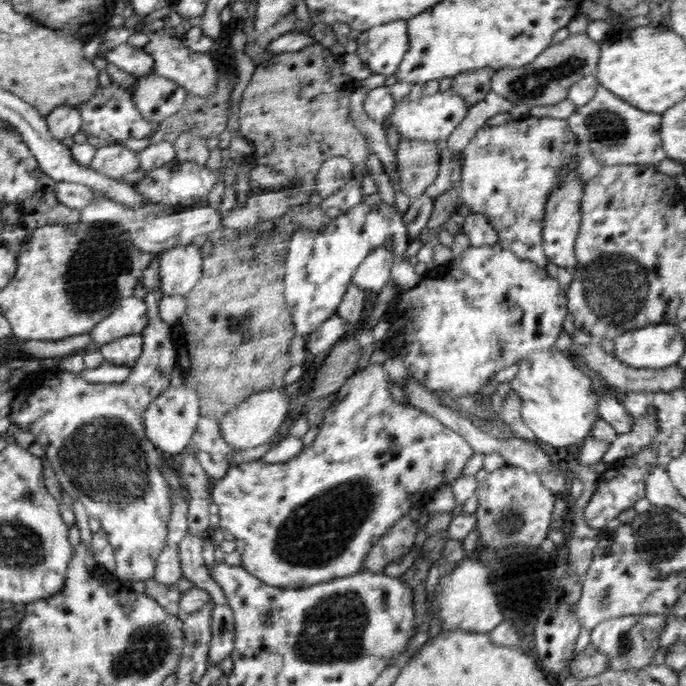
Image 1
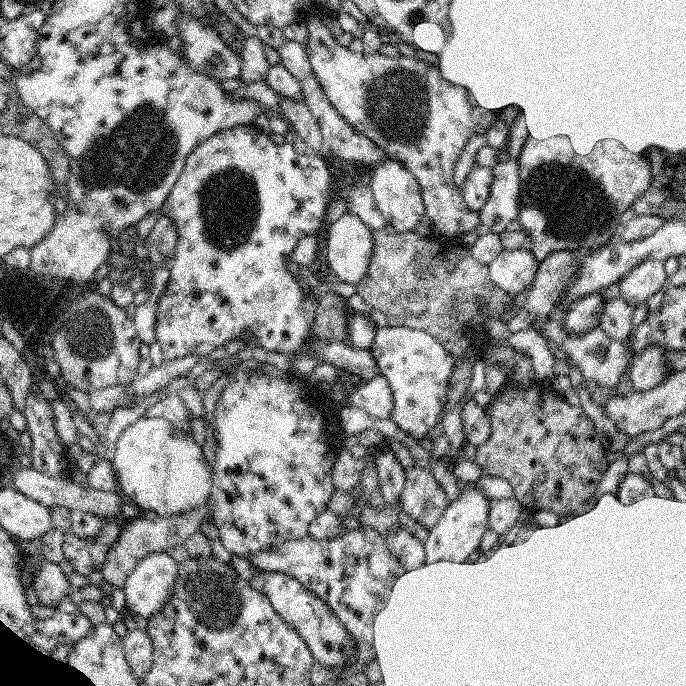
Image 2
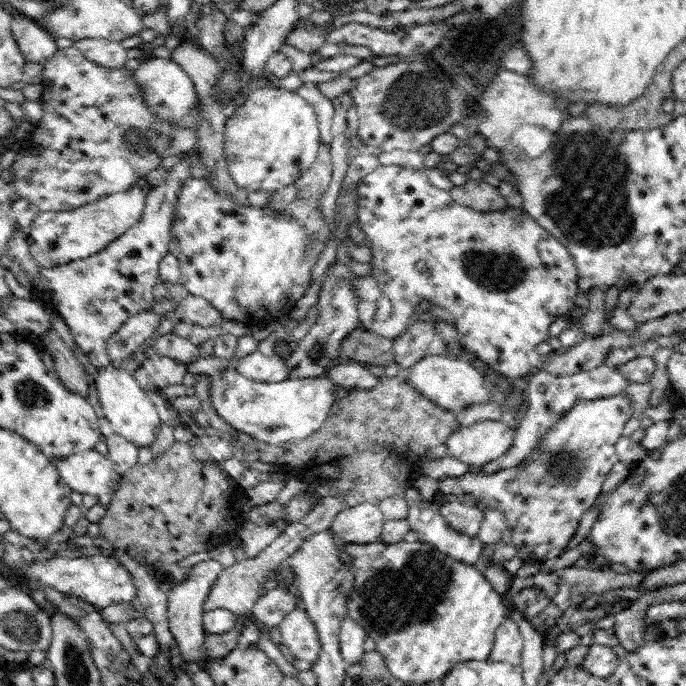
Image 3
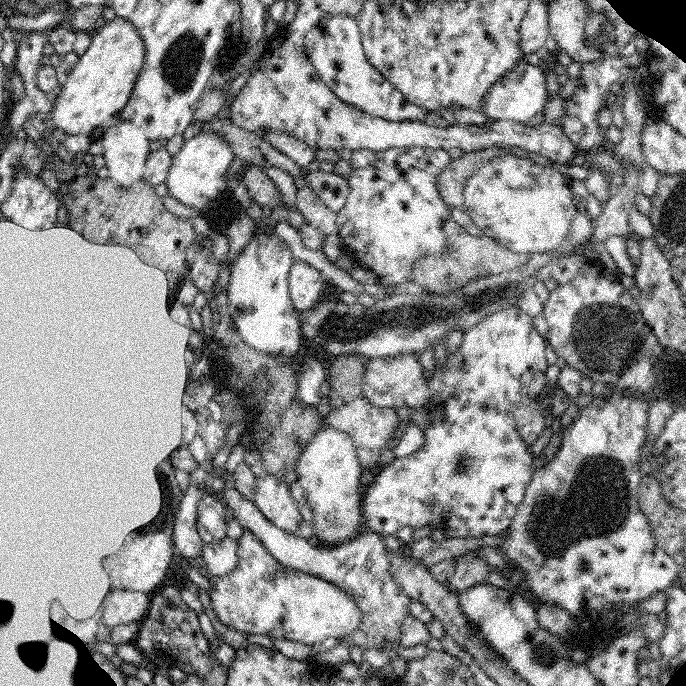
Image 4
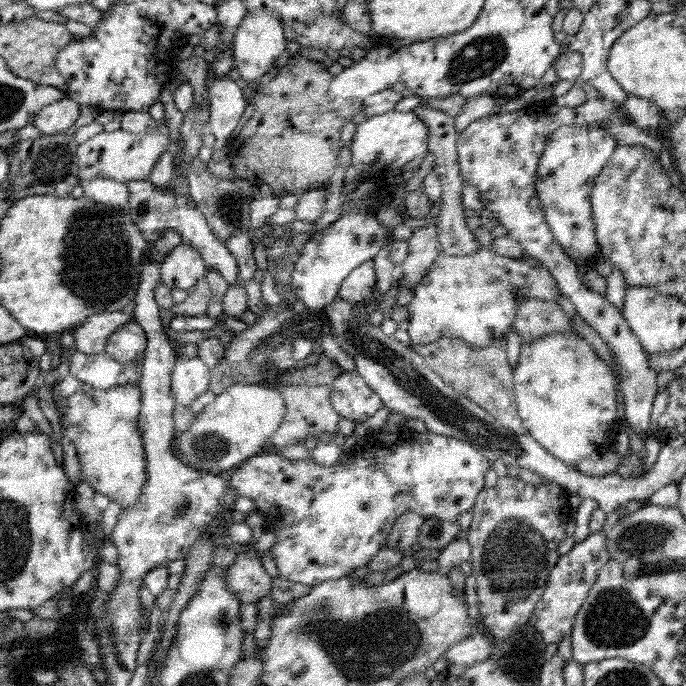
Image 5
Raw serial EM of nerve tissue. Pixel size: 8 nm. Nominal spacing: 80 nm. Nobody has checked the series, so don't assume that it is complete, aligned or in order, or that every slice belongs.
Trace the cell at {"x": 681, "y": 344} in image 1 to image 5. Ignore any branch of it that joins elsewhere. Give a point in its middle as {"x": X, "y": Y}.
{"x": 662, "y": 324}

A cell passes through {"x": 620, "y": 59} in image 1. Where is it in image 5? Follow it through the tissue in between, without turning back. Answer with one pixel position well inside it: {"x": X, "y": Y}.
{"x": 659, "y": 59}

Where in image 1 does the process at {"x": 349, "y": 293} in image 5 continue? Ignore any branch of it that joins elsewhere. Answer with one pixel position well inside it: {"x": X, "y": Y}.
{"x": 375, "y": 274}

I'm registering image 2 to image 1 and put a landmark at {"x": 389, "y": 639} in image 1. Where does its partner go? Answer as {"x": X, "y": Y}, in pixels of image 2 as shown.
{"x": 94, "y": 189}

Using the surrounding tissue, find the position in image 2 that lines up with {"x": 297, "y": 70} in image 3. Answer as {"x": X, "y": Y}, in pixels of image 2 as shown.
{"x": 92, "y": 460}

